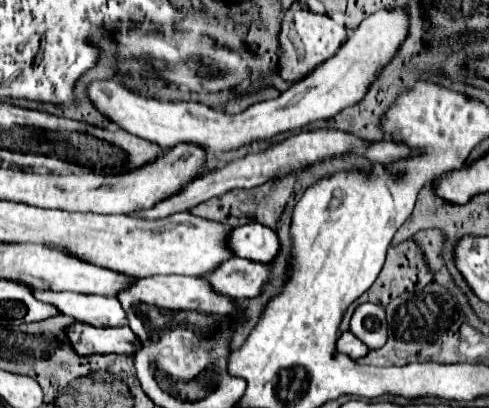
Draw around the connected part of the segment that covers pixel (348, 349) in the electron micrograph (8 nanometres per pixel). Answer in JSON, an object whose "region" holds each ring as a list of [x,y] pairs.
{"region":[[[346,331],[346,333],[342,333],[342,335],[338,337],[338,341],[336,341],[336,351],[338,351],[338,353],[344,353],[344,355],[348,355],[348,357],[352,357],[352,359],[362,359],[362,357],[368,353],[368,347],[366,347],[356,335],[352,335],[350,331]]]}

